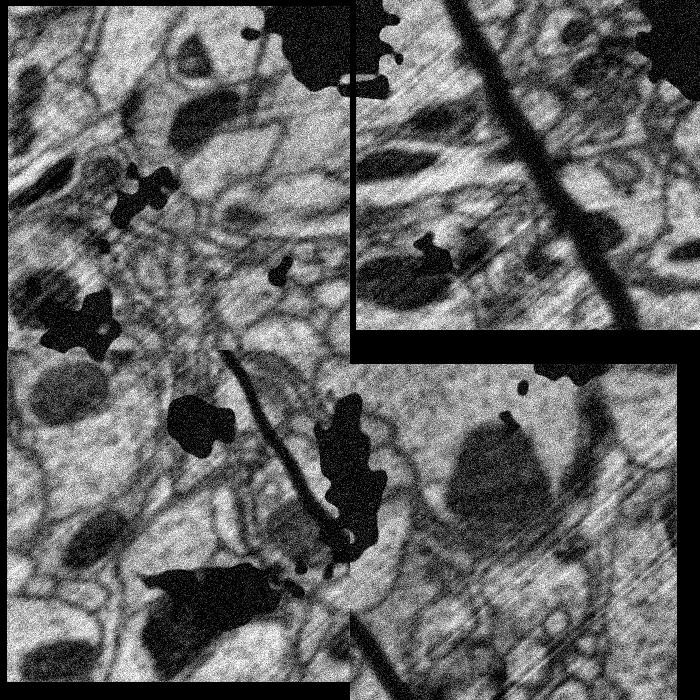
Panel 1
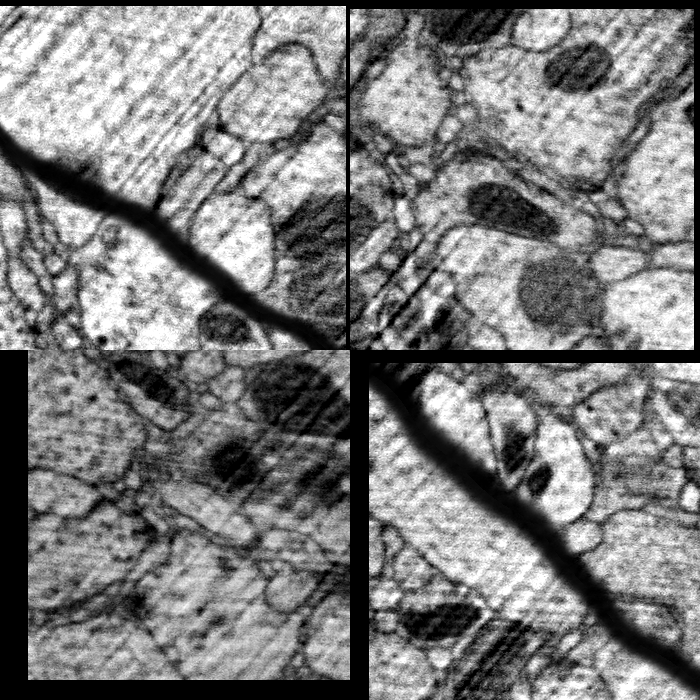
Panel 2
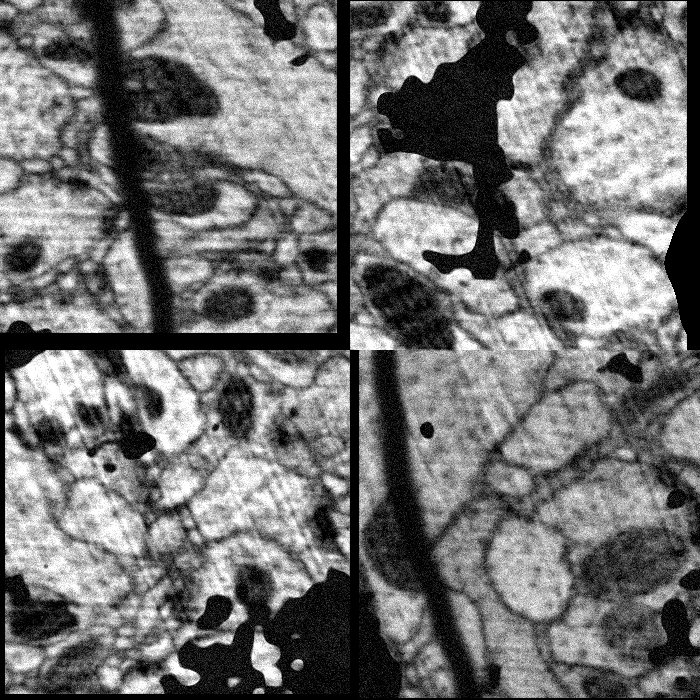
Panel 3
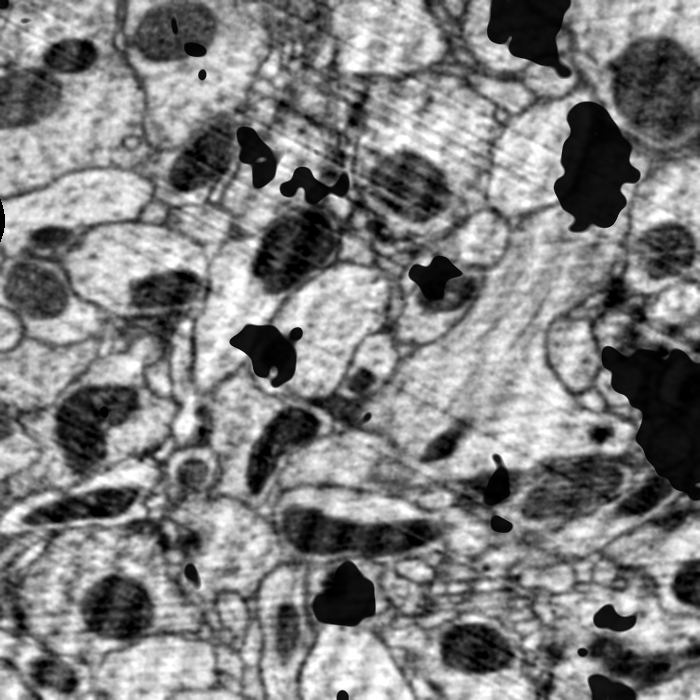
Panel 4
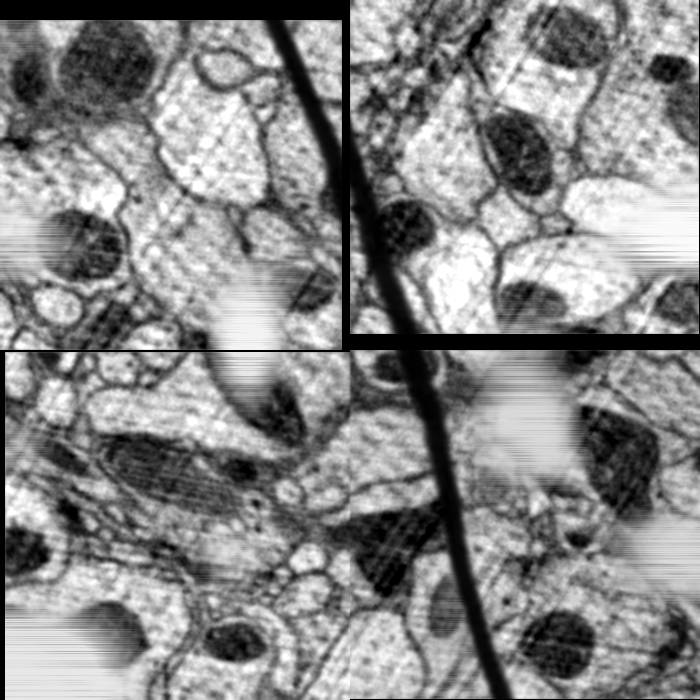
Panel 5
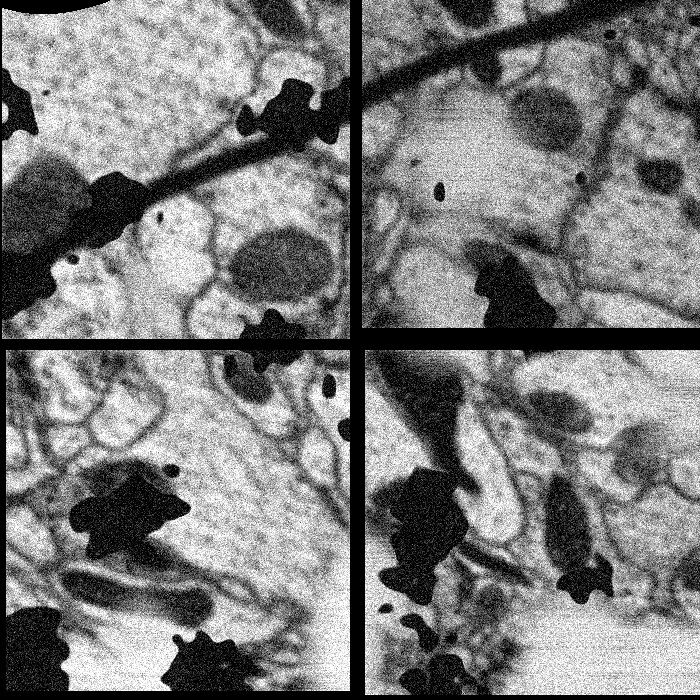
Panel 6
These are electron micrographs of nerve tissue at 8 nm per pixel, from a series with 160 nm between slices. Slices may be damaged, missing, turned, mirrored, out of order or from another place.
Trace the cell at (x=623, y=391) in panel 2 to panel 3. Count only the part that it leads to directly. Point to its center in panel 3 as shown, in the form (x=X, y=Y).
(x=202, y=371)

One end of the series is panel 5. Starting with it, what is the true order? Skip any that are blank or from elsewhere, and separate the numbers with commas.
5, 4, 1, 6, 3, 2

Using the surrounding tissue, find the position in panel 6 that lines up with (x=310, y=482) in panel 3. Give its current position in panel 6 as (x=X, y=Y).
(x=628, y=613)

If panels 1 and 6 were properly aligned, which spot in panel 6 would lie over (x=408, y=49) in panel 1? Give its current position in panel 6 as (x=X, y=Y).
(x=184, y=483)

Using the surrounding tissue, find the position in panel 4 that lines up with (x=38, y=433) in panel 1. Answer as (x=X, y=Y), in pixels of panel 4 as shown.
(x=139, y=67)

